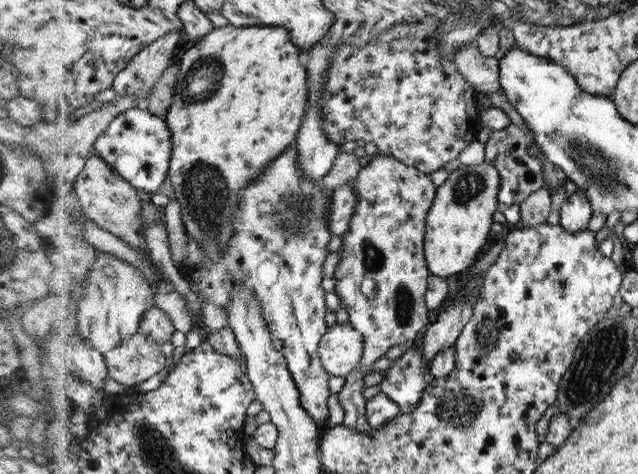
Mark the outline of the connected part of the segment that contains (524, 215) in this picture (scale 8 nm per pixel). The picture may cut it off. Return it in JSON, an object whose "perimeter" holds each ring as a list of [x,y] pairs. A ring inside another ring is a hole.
{"perimeter":[[[541,189],[532,192],[527,200],[517,206],[521,214],[518,228],[530,228],[540,226],[547,222],[549,213],[551,212],[552,198],[555,190]]]}

